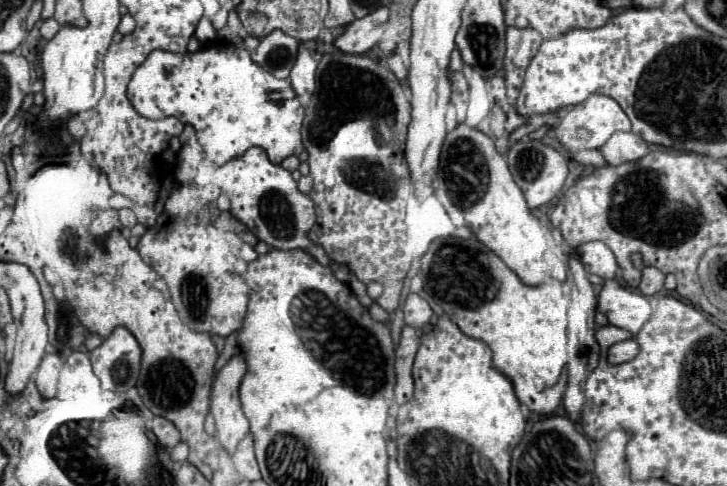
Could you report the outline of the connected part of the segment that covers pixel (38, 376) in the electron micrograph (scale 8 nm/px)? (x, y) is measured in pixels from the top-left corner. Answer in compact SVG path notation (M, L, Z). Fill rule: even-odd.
M47 353L39 369L35 371L33 381L43 399L53 399L57 395L57 381L59 381L61 367L63 367L63 359L57 353Z

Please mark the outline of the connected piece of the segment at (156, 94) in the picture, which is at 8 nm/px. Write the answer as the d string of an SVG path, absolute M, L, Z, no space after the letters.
M205 47L197 53L169 53L153 51L143 65L133 73L127 89L129 101L139 115L147 119L177 117L181 123L189 123L205 151L205 159L217 167L223 163L245 155L251 147L263 147L271 163L281 163L289 155L299 155L303 151L301 143L301 123L303 107L289 83L289 79L277 79L263 71L251 57L247 49L235 47Z

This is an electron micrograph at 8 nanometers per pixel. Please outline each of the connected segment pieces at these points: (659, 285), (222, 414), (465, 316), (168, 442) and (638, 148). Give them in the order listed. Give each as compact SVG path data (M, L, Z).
M645 267L643 269L643 279L641 279L641 285L639 285L639 291L643 295L655 295L663 289L663 281L665 281L665 275L655 269L655 267Z
M233 355L229 363L217 373L211 391L211 413L217 425L219 443L233 453L237 443L249 433L249 421L243 415L239 401L239 385L247 373L245 357Z
M447 239L437 251L427 277L427 289L437 305L459 325L459 329L473 339L485 341L493 351L493 365L507 375L515 385L517 399L533 413L553 415L559 407L567 387L567 307L569 283L547 279L539 287L527 287L519 277L477 239Z
M153 417L153 429L151 429L159 441L161 447L165 449L173 449L181 439L179 439L179 431L175 429L175 425L163 417Z
M615 133L601 149L607 165L637 161L649 153L649 145L635 133Z

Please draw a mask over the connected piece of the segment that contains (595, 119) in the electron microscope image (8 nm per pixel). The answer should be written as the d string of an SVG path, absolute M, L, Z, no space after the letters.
M591 95L583 103L567 109L555 127L555 135L567 151L599 149L615 131L631 131L631 123L619 103L607 95Z

